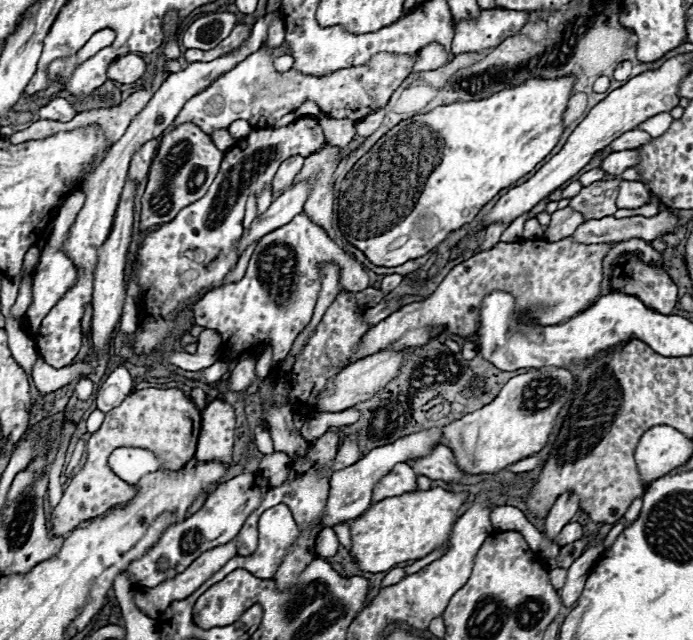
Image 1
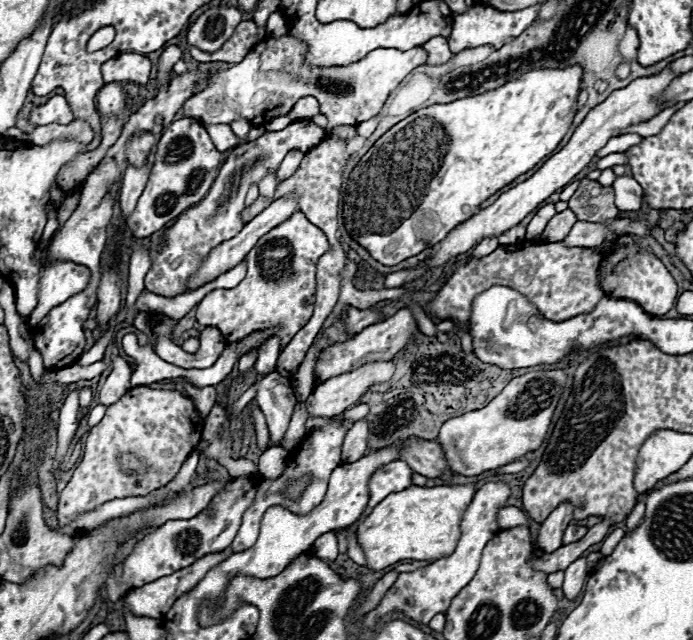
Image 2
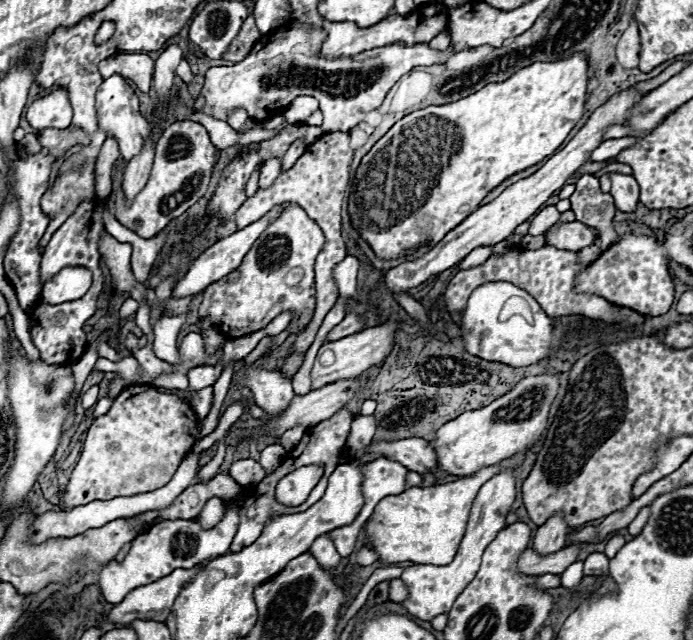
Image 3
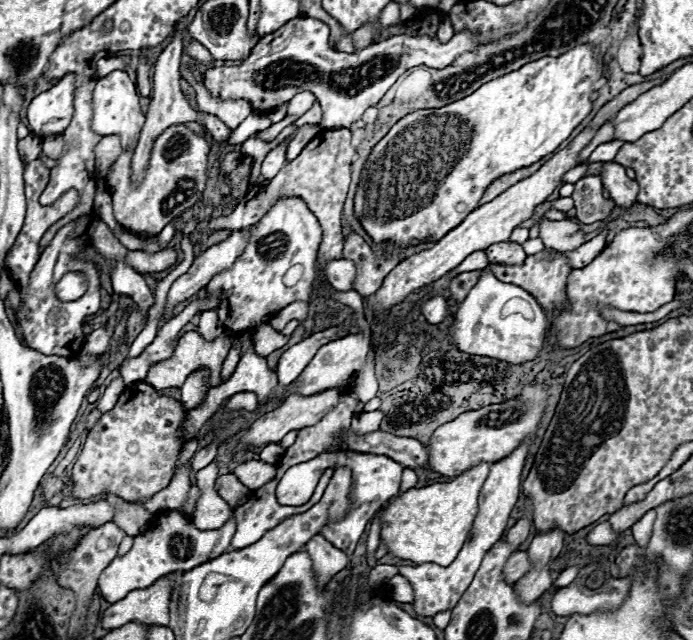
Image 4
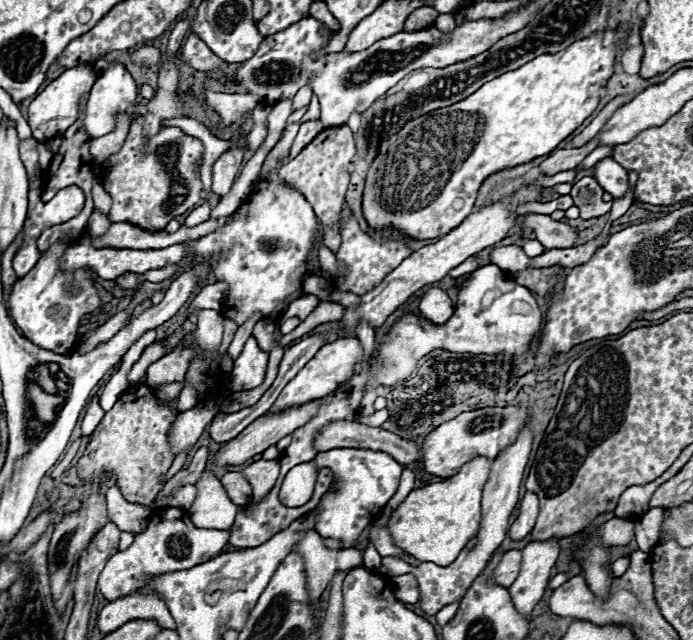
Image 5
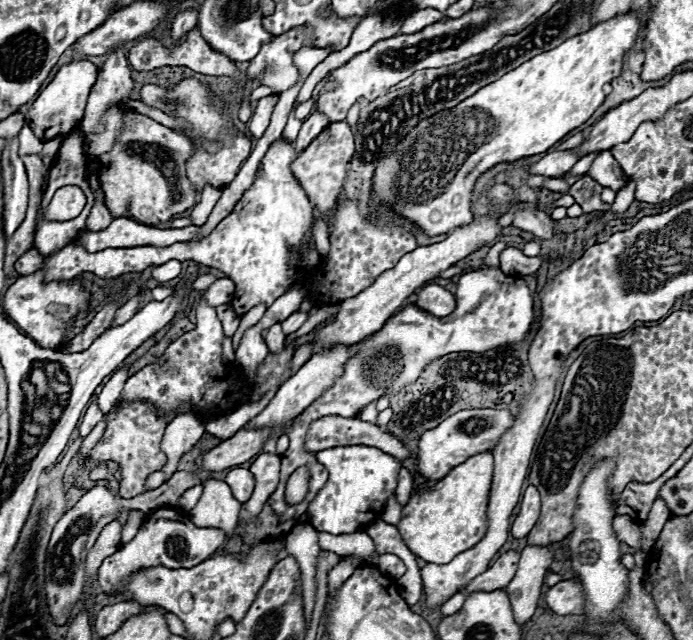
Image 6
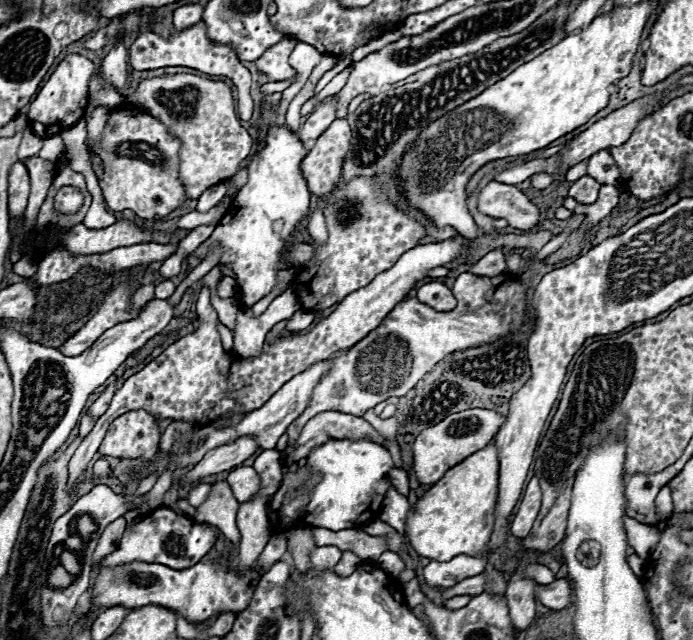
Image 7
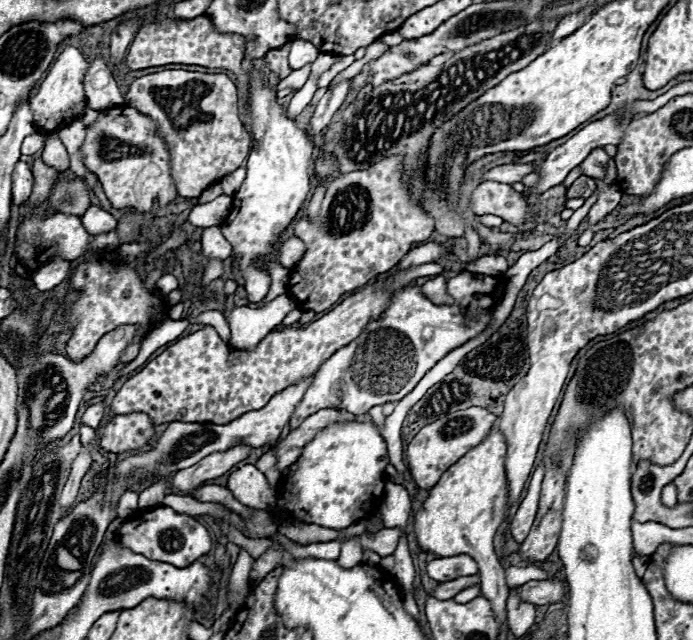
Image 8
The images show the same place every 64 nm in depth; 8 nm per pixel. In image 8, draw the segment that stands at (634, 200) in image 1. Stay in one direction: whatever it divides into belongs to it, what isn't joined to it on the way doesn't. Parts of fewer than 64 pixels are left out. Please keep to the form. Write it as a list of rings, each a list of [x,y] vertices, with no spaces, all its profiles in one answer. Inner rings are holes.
[[[596,148],[580,166],[582,166],[582,172],[586,176],[592,176],[592,178],[604,178],[606,176],[606,166],[610,162],[610,156],[602,150],[602,148]]]

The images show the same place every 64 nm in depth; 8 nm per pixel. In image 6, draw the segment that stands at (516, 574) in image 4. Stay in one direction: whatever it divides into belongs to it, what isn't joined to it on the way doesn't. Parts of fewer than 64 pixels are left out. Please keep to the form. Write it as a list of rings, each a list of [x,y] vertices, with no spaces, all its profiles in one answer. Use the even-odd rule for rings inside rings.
[[[508,550],[504,552],[494,566],[490,566],[484,574],[476,576],[468,586],[464,586],[464,590],[470,594],[470,592],[476,592],[476,590],[496,590],[496,588],[506,588],[510,584],[510,580],[514,578],[516,574],[516,568],[518,568],[518,560],[520,560],[520,554],[514,552],[514,550]]]

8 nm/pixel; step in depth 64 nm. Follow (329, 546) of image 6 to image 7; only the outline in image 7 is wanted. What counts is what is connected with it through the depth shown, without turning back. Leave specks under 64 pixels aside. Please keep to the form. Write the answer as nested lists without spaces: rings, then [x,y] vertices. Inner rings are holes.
[[[312,528],[312,532],[318,546],[336,546],[342,552],[356,552],[362,560],[376,560],[382,552],[386,552],[384,538],[368,536],[362,530],[332,532],[326,528]]]

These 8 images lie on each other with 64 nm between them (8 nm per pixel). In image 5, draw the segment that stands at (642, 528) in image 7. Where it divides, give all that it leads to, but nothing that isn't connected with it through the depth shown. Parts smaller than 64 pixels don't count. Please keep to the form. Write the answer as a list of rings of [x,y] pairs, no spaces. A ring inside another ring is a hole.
[[[612,518],[598,528],[598,538],[606,546],[628,544],[634,538],[634,522],[624,522],[620,518]]]

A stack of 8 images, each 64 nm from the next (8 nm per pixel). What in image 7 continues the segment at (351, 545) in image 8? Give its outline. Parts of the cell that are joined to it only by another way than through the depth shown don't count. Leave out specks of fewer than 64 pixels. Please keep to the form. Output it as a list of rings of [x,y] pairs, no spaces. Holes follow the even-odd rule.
[[[342,552],[342,558],[340,558],[340,562],[334,566],[334,572],[336,572],[338,576],[350,576],[350,574],[358,568],[358,564],[360,564],[360,558],[358,558],[356,554],[352,554],[352,552]]]

